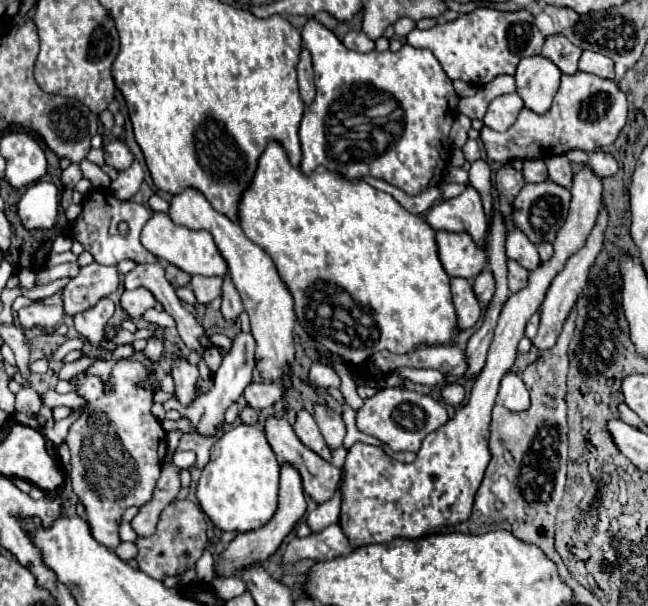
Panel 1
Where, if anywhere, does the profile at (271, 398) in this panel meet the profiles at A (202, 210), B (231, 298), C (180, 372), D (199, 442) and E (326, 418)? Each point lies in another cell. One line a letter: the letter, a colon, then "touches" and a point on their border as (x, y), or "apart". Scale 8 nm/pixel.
A: touches (274, 381)
B: apart
C: apart
D: apart
E: apart

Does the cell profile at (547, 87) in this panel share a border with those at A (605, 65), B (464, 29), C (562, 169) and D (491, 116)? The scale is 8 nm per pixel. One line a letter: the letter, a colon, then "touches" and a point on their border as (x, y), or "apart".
A: apart
B: touches (524, 57)
C: apart
D: touches (521, 98)

